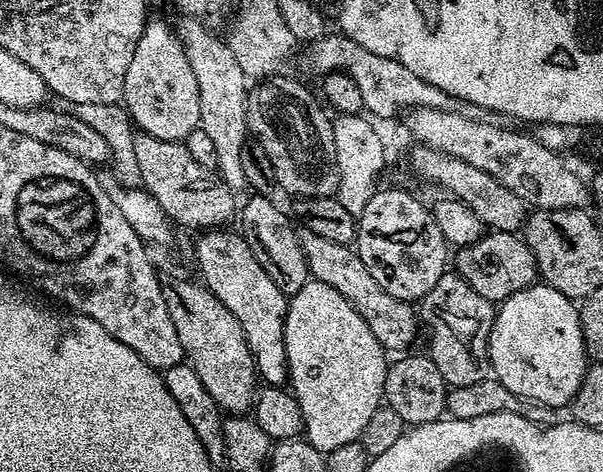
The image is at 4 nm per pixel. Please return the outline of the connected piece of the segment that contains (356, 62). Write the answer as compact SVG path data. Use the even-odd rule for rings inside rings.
M326 35L317 41L308 42L309 65L317 75L326 73L346 73L359 83L359 92L363 94L363 103L368 112L377 117L393 117L397 112L410 109L448 109L452 110L455 98L439 91L439 87L431 87L431 83L423 83L419 75L407 71L403 63L395 59L387 59L383 55L375 55L375 51L367 51L367 47L359 47L350 37L344 35Z

